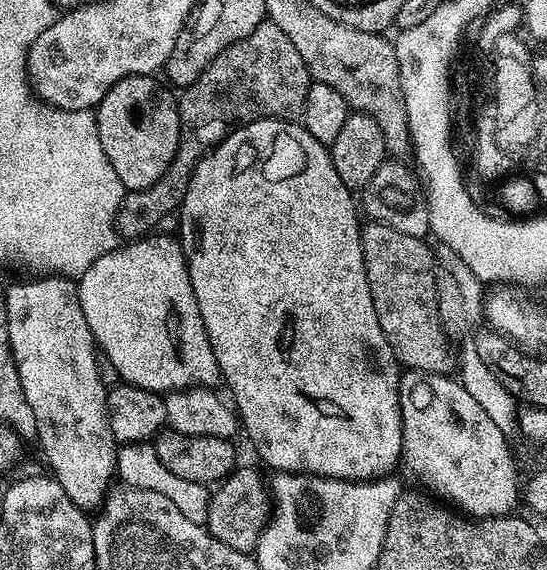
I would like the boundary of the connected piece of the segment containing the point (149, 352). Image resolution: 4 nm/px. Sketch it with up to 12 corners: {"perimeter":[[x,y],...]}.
{"perimeter":[[146,235],[76,282],[126,385],[222,380],[176,236]]}

